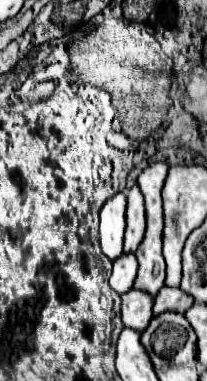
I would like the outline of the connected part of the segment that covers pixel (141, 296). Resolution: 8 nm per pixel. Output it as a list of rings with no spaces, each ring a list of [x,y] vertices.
[[[130,288],[124,296],[122,296],[122,322],[128,328],[134,328],[138,332],[144,330],[144,326],[148,326],[150,318],[152,318],[152,306],[154,306],[154,296],[138,290],[138,288]]]

